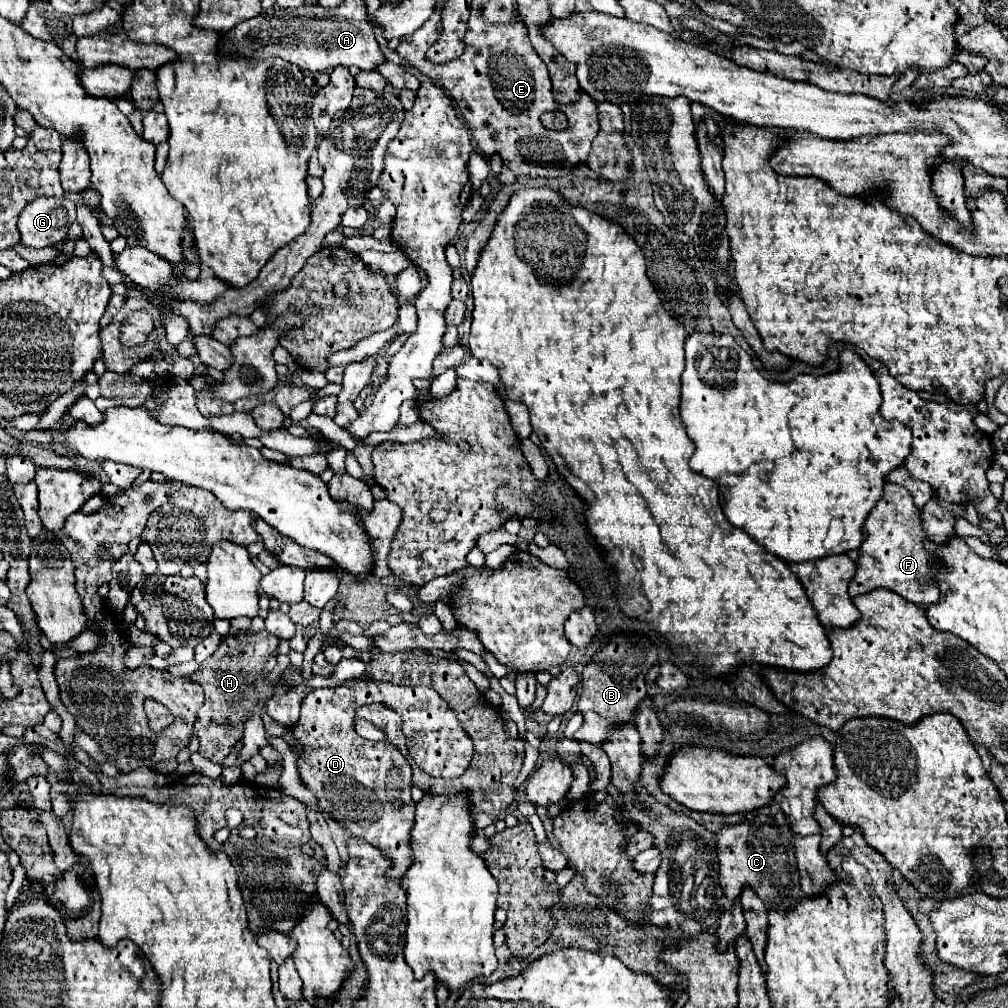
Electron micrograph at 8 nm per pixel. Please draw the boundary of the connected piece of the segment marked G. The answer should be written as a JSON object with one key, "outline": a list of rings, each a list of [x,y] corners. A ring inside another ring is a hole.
{"outline":[[[36,198],[20,214],[22,244],[46,248],[60,242],[76,220],[76,204],[68,198]]]}

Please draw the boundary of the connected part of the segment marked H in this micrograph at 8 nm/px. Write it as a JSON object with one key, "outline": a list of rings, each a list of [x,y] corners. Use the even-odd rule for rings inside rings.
{"outline":[[[266,630],[256,633],[254,635],[244,634],[244,632],[238,632],[236,636],[226,636],[220,644],[220,648],[210,656],[206,658],[202,664],[200,664],[200,670],[194,672],[190,678],[194,682],[200,682],[200,686],[204,688],[204,704],[202,708],[198,710],[198,720],[194,724],[194,732],[200,740],[200,754],[208,760],[212,760],[214,764],[222,764],[222,760],[230,754],[230,748],[234,746],[236,740],[242,738],[242,728],[244,728],[244,720],[246,716],[252,716],[252,714],[262,714],[262,710],[254,704],[254,702],[264,702],[264,694],[270,698],[272,696],[272,688],[268,686],[268,690],[264,692],[264,676],[262,672],[266,670],[266,662],[268,658],[276,657],[276,646],[279,645],[279,639],[271,635]]]}

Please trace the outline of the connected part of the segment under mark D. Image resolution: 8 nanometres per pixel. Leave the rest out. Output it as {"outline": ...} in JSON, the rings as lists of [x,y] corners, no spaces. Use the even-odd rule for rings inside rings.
{"outline":[[[352,678],[346,680],[340,686],[334,688],[314,688],[302,698],[302,710],[300,710],[300,720],[292,728],[294,740],[302,746],[302,754],[296,754],[298,762],[298,772],[308,790],[312,790],[318,798],[318,808],[334,818],[338,824],[348,830],[350,836],[364,838],[372,846],[384,850],[388,858],[394,860],[392,876],[398,878],[402,876],[410,862],[412,862],[412,848],[410,848],[410,838],[412,838],[412,826],[414,826],[414,814],[416,814],[416,804],[410,796],[412,790],[412,766],[408,760],[402,756],[402,752],[392,746],[390,742],[374,742],[364,740],[358,736],[354,730],[352,722],[352,712],[368,702],[388,702],[388,698],[396,698],[396,702],[444,702],[442,696],[436,694],[432,688],[422,688],[422,686],[396,686],[392,682],[368,682],[368,678]]]}

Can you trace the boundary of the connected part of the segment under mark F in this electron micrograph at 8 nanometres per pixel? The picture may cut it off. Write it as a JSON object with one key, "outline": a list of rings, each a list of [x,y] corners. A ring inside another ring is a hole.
{"outline":[[[892,482],[884,484],[884,494],[868,514],[862,530],[864,540],[858,548],[860,556],[856,562],[856,576],[848,586],[850,596],[858,596],[874,588],[888,588],[914,604],[926,606],[938,602],[940,590],[936,586],[936,576],[932,576],[936,570],[934,556],[922,546],[928,536],[922,532],[920,512],[904,486]]]}

